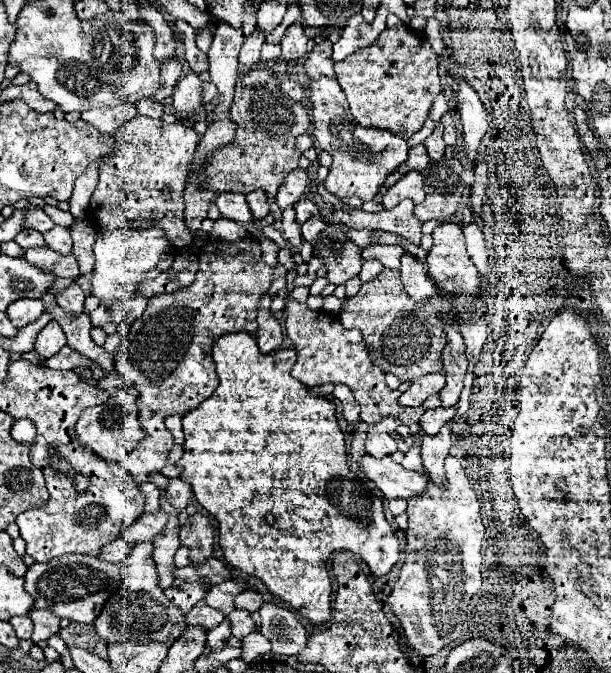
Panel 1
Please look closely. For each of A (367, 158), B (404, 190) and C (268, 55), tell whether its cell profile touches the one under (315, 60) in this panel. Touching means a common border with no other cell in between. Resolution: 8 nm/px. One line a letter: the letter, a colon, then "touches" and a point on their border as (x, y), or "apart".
A: touches (323, 77)
B: apart
C: apart

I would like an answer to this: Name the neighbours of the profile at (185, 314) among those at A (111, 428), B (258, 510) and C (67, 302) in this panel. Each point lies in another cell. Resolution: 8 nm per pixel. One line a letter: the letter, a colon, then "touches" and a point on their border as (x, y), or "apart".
A: touches (138, 419)
B: touches (215, 366)
C: apart

